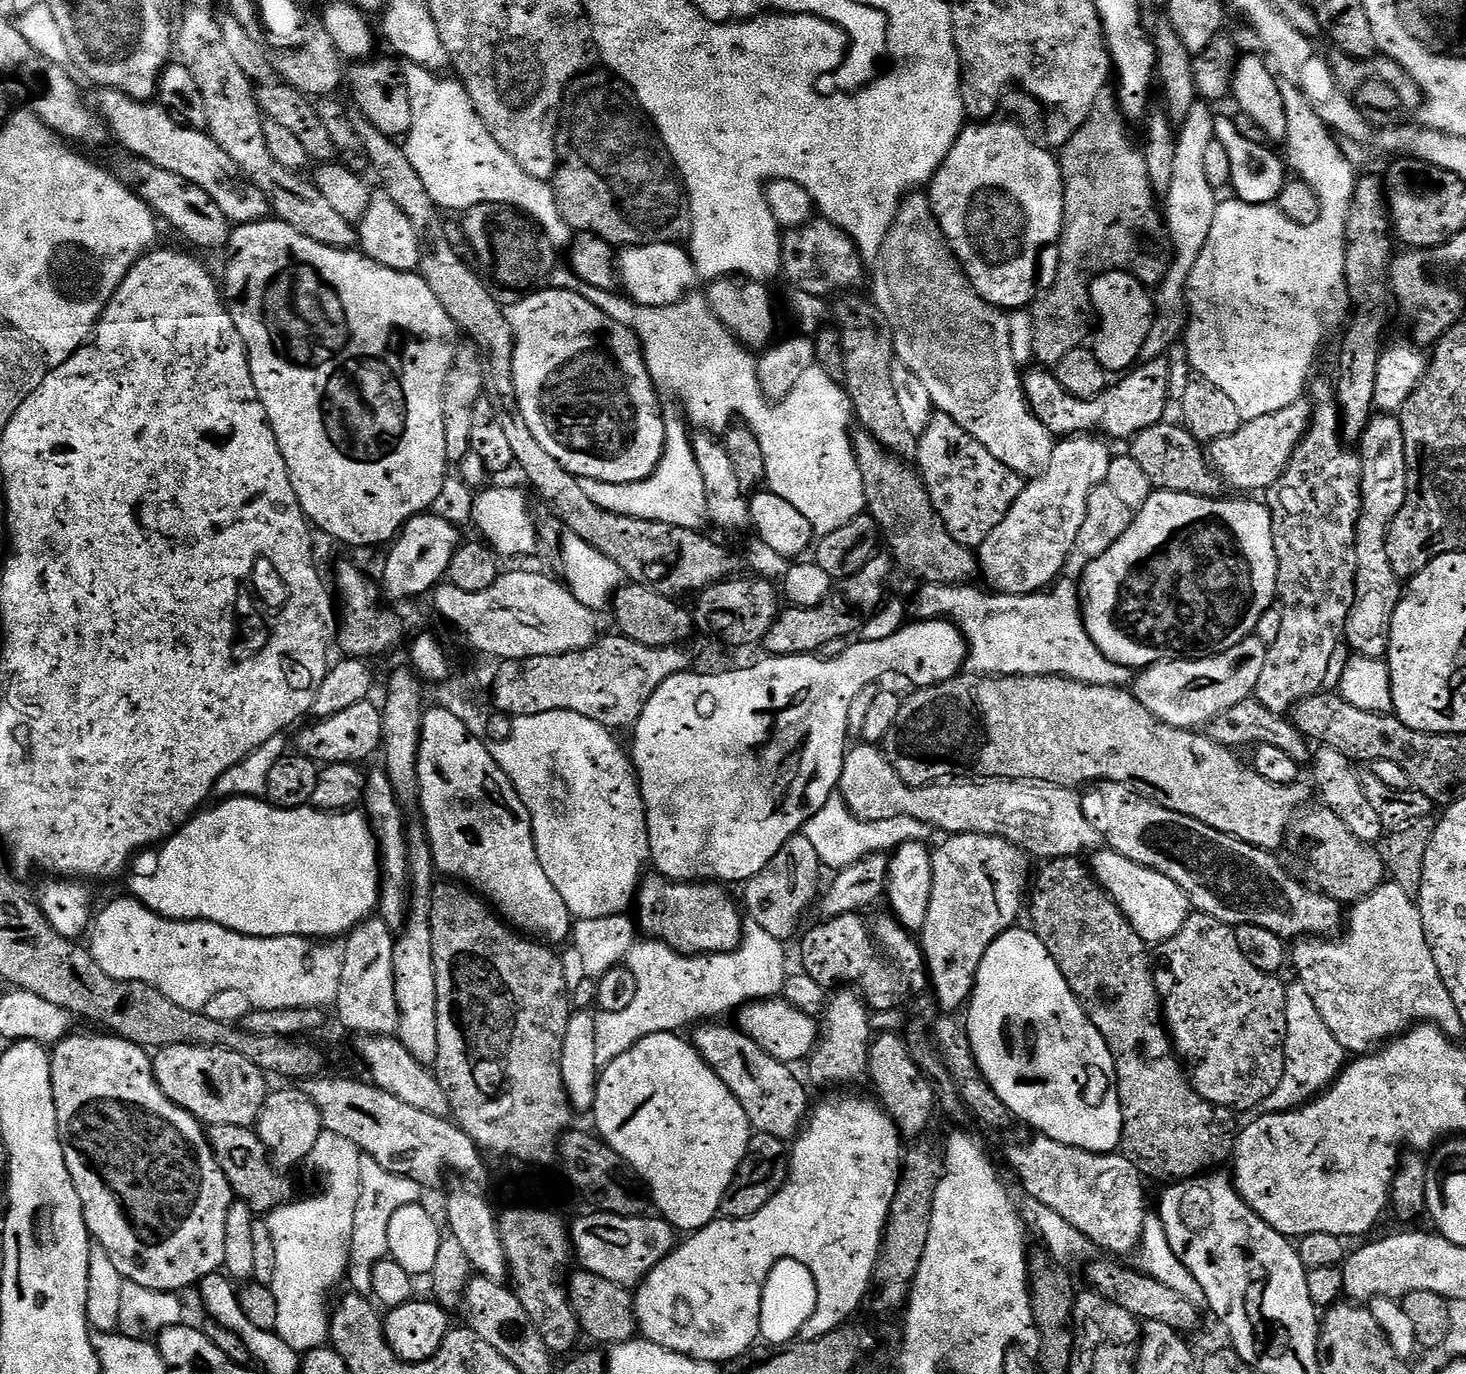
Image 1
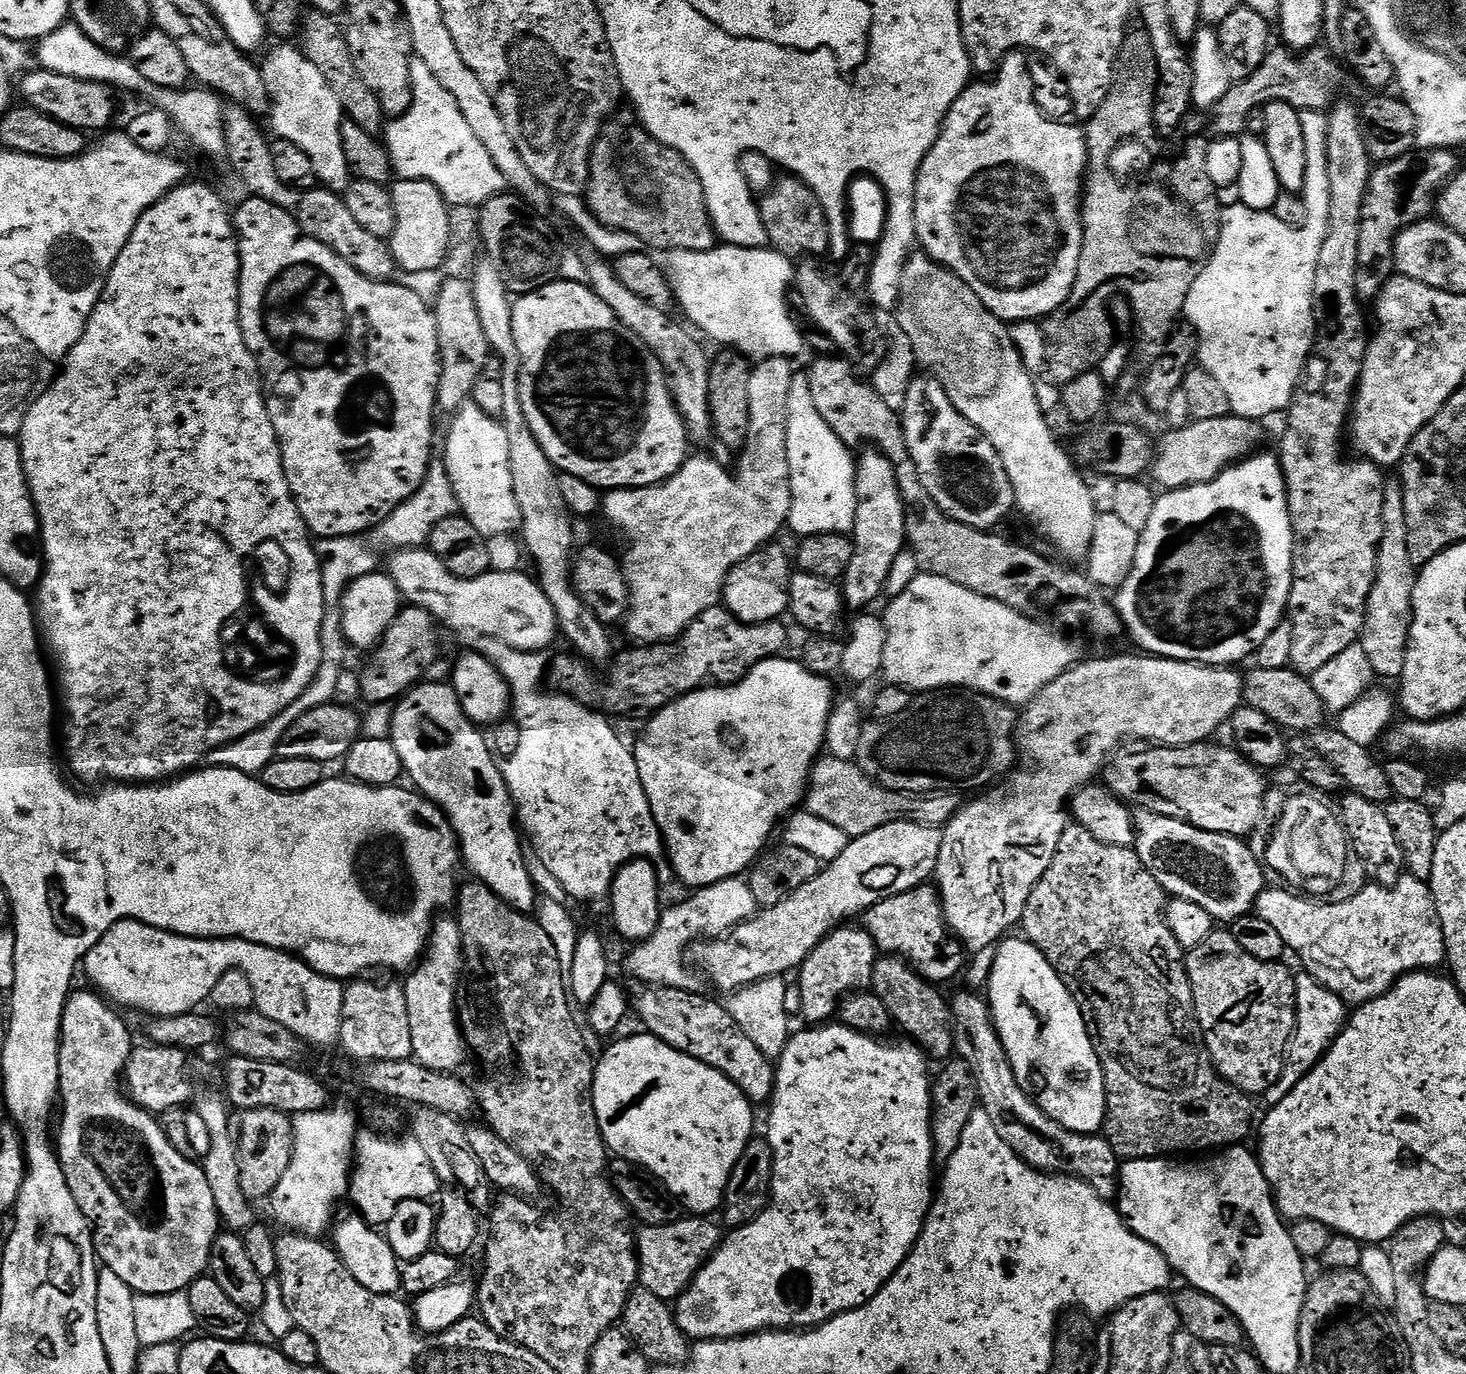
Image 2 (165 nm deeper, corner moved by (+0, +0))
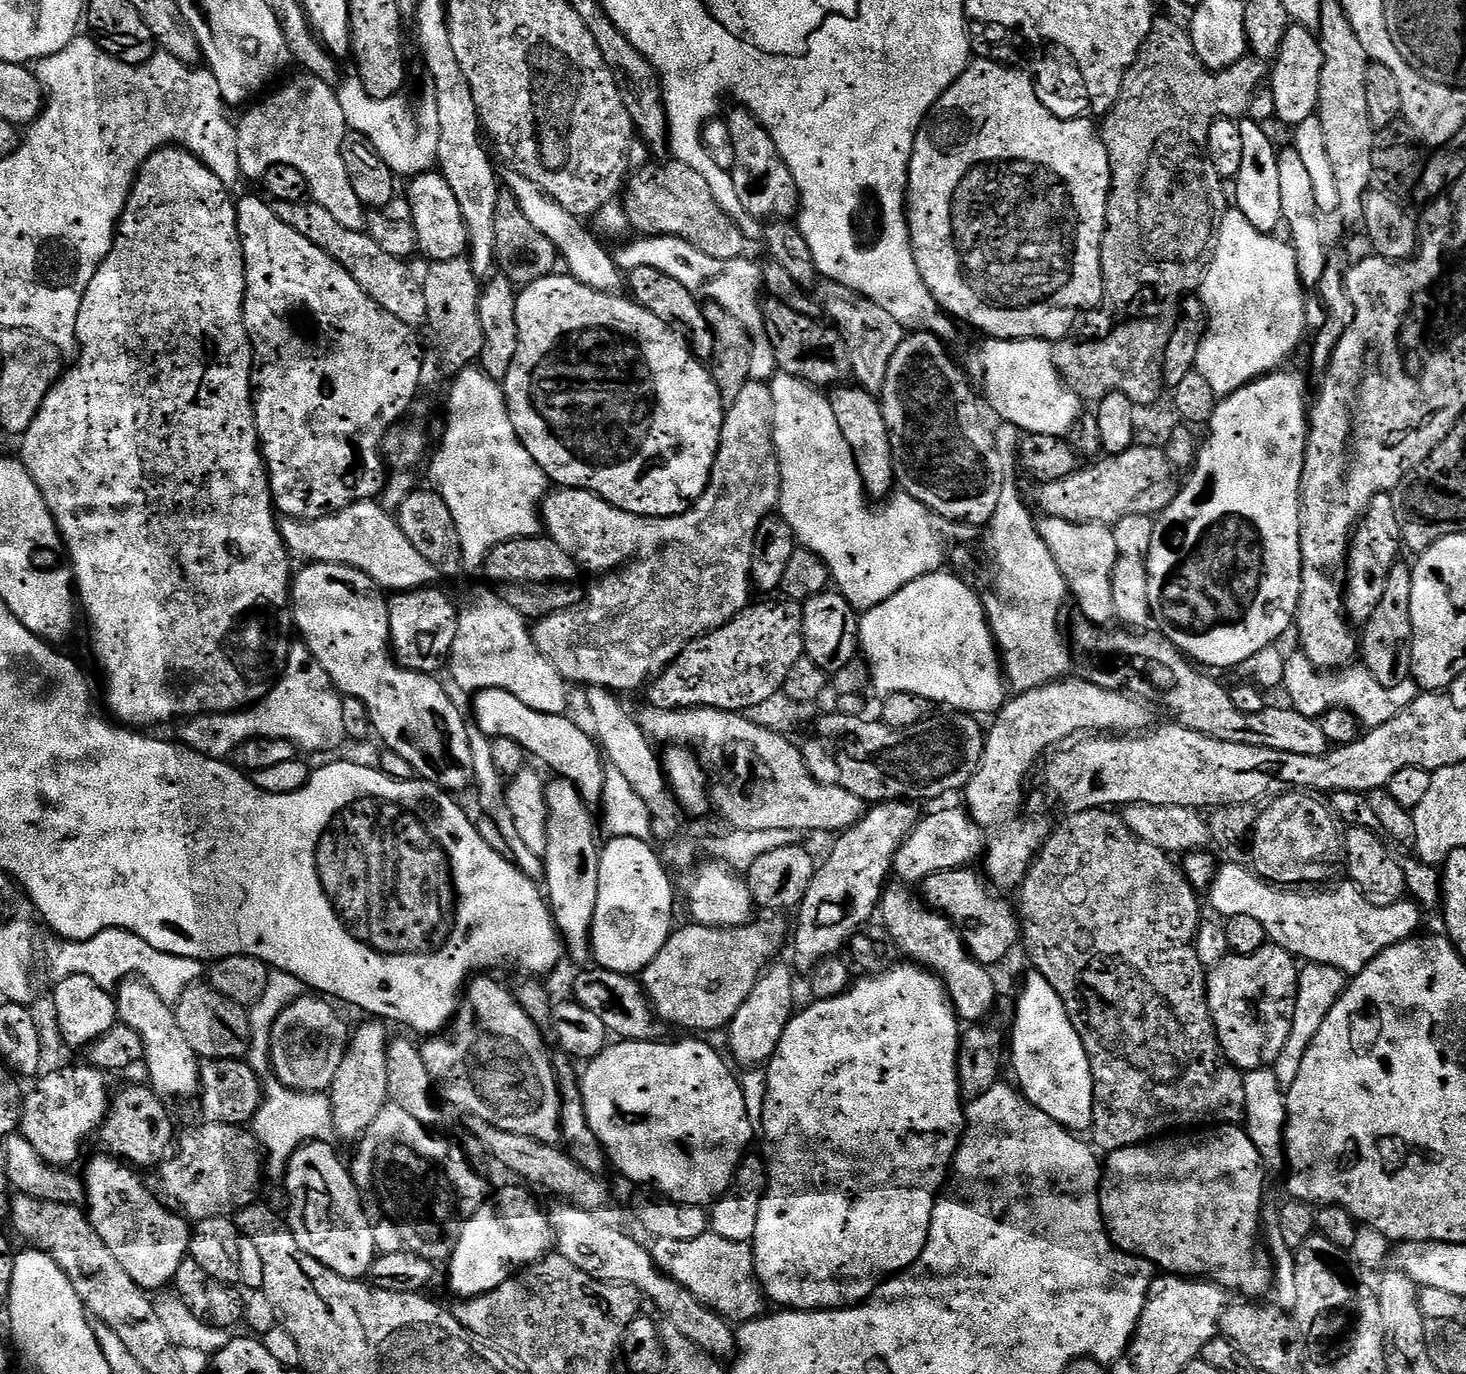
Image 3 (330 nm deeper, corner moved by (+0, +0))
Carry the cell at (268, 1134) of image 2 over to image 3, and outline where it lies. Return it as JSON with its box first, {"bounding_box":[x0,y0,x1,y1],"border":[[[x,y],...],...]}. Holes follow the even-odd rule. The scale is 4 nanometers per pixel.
{"bounding_box":[158,1122,262,1222],"border":[[[207,1122],[201,1125],[197,1132],[188,1132],[185,1136],[183,1133],[179,1137],[178,1147],[158,1168],[160,1184],[165,1192],[163,1195],[192,1222],[204,1220],[208,1216],[235,1214],[247,1204],[257,1203],[256,1191],[260,1188],[260,1172],[262,1176],[262,1149],[255,1135],[247,1127]]]}

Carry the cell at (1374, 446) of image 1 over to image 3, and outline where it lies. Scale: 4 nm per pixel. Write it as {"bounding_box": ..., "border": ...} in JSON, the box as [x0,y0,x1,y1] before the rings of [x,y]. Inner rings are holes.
{"bounding_box":[1362,562,1412,687],"border":[[[1397,562],[1386,580],[1382,602],[1378,602],[1374,614],[1362,628],[1362,664],[1384,687],[1396,687],[1409,680],[1412,674],[1411,585],[1411,567],[1407,563]]]}

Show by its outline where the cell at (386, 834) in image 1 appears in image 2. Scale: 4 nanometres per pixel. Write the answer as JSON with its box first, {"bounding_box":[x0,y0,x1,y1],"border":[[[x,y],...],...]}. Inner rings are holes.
{"bounding_box":[403,919,466,1074],"border":[[[437,919],[426,945],[426,958],[411,969],[403,981],[406,1014],[410,1014],[412,1056],[422,1066],[435,1072],[456,1074],[464,1064],[466,1045],[464,1034],[460,1031],[456,1000],[456,987],[462,984],[463,968],[464,947],[459,923],[455,919]]]}

